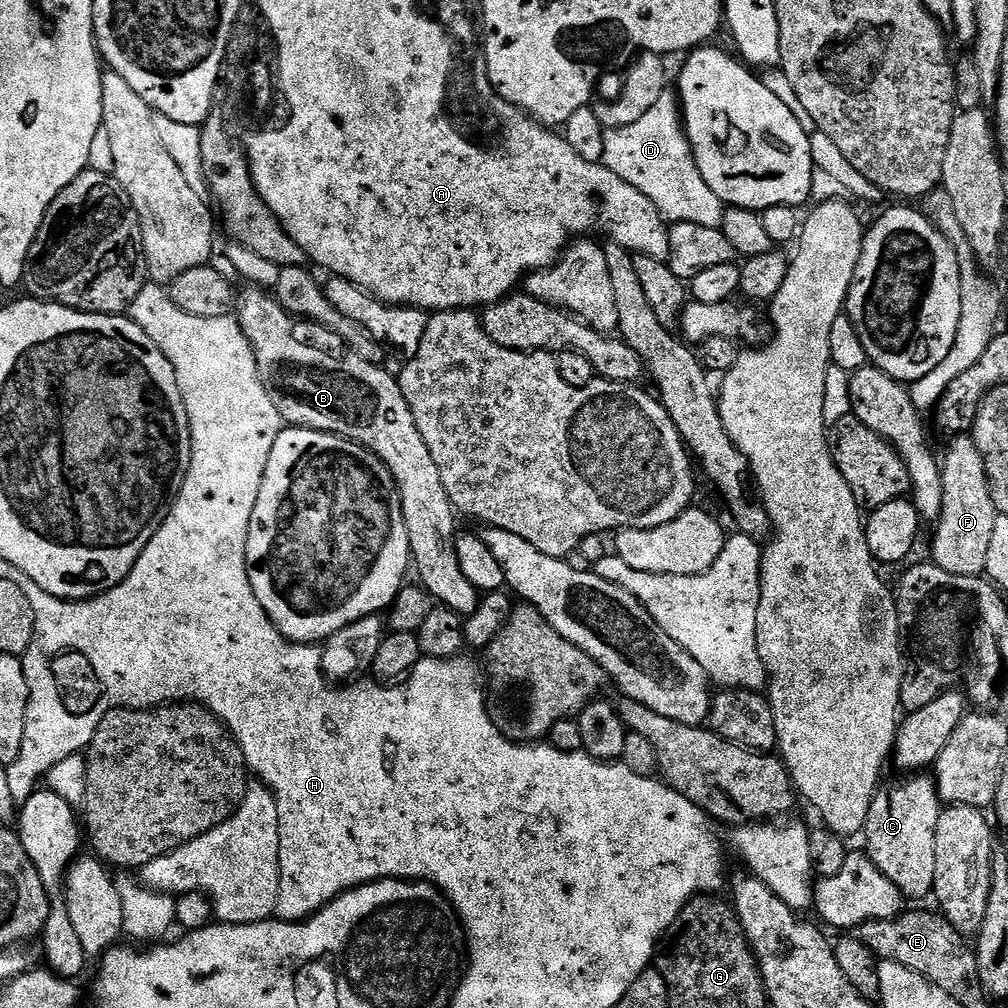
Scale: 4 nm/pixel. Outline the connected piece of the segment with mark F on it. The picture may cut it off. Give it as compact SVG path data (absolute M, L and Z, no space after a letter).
M960 434L942 456L942 514L935 521L936 537L932 540L931 559L942 570L959 576L980 576L986 566L986 554L990 554L990 538L994 535L994 522L997 510L992 501L990 486L986 478L986 466L982 462L982 454L978 454L978 446L972 441L971 435Z

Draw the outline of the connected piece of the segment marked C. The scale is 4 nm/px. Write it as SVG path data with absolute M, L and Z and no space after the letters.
M912 774L905 784L889 792L877 791L870 814L864 823L862 839L866 854L878 870L909 901L931 897L934 886L934 838L938 830L942 801L936 793L936 782L928 774Z

